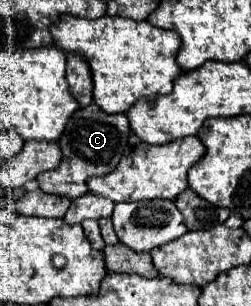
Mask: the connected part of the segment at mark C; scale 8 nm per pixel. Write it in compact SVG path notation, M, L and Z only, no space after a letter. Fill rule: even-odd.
M94 102L86 108L80 108L70 118L62 138L58 140L64 154L62 164L56 170L42 172L36 178L40 184L40 190L44 190L46 194L66 196L70 200L80 198L82 194L88 192L88 186L86 186L88 178L110 174L118 166L128 146L128 136L130 136L130 124L124 114L106 114Z

